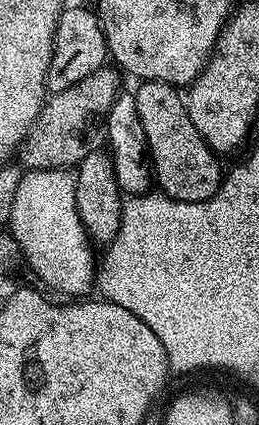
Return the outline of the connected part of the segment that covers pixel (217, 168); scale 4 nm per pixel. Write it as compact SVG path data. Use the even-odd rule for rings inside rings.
M143 82L137 83L138 90L133 91L136 100L136 112L140 112L140 124L144 124L144 136L148 157L152 163L152 174L156 179L156 186L161 193L168 198L174 198L178 202L203 202L212 195L217 194L222 186L224 166L218 163L219 155L203 143L202 138L196 132L196 124L186 111L186 104L179 87L170 86L167 82ZM171 134L174 143L169 146L166 137Z

